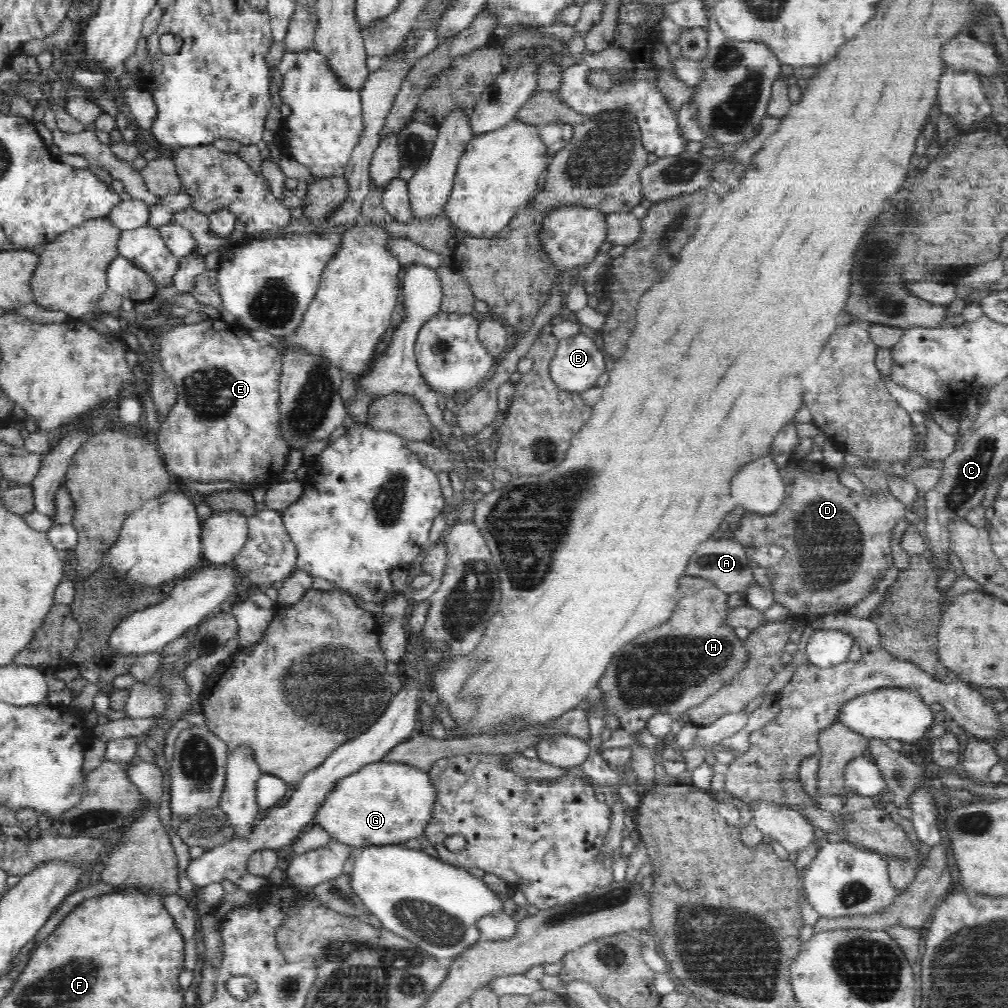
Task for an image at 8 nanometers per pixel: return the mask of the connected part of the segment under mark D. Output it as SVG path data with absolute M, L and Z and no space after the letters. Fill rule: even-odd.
M802 459L788 470L780 467L781 480L785 485L785 498L780 509L770 515L746 511L733 526L733 540L744 546L747 551L747 561L752 569L754 582L760 587L769 583L770 588L774 590L776 604L786 607L790 616L806 618L808 621L810 617L818 618L845 612L876 592L873 584L877 580L880 581L886 570L893 565L890 550L892 531L904 516L909 515L908 508L890 491L868 497L842 484L828 484L828 480L824 480L824 472L808 472L808 468L816 468L817 463L818 460ZM771 545L782 546L785 553L775 566L770 567L776 577L769 580L765 576L769 569L757 565L751 554L765 550Z

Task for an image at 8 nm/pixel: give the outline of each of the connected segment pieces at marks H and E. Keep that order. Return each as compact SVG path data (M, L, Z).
M686 574L679 577L678 588L682 590L684 596L682 600L680 600L678 606L676 606L674 614L672 614L668 620L661 623L658 628L652 628L652 630L644 632L644 634L640 634L636 640L632 640L632 644L626 644L626 646L612 658L612 662L607 666L607 670L602 678L600 678L600 682L596 684L596 687L606 691L608 713L611 713L612 716L616 716L618 722L620 722L619 728L626 730L626 732L629 732L630 734L632 734L632 732L634 734L636 734L636 732L642 732L647 726L647 720L653 714L668 713L676 717L677 715L690 710L692 707L698 707L699 704L702 704L710 696L714 695L716 691L727 686L740 670L744 668L744 665L747 663L750 656L746 646L744 646L744 642L738 640L737 636L734 636L732 625L726 621L726 618L730 615L730 608L726 606L726 602L728 602L728 594L722 594L721 590L712 581L706 580L704 577L700 578L696 576L688 576Z
M208 318L198 323L180 324L173 329L162 333L158 340L159 362L162 368L171 376L175 387L177 388L177 403L173 406L170 414L163 420L159 426L156 435L158 440L158 450L163 458L163 465L175 478L180 480L189 479L197 483L212 483L218 480L228 480L230 483L236 483L239 487L257 488L264 487L270 489L274 484L281 480L281 473L285 470L290 450L288 444L281 438L278 429L279 416L277 416L277 401L279 400L279 384L282 376L283 363L282 354L271 345L256 341L248 331L244 329L235 320L219 322Z

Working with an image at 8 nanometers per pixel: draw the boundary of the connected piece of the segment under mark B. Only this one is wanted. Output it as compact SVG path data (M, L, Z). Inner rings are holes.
M583 329L576 336L564 338L559 341L554 358L549 366L549 375L556 386L563 391L577 392L594 387L596 380L604 374L606 368L606 352L601 344L599 334Z

